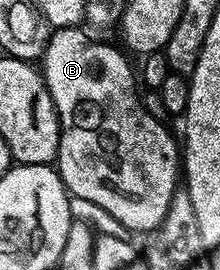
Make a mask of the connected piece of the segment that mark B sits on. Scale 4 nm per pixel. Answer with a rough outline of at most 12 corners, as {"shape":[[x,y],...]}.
{"shape":[[57,28],[40,60],[64,188],[151,233],[178,137],[127,54]]}

